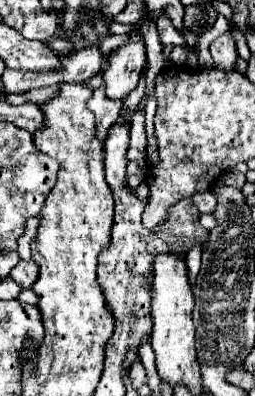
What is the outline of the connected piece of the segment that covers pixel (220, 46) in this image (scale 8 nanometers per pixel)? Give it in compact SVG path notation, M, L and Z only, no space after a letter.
M222 34L210 44L210 54L214 58L214 66L220 70L234 68L234 62L238 58L236 44L232 40L232 34Z

